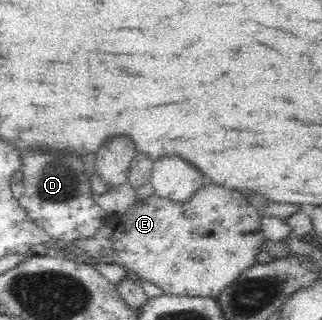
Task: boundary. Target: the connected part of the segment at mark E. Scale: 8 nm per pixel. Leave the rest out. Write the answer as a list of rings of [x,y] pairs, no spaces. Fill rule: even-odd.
[[[215,184],[203,186],[201,192],[195,192],[187,202],[173,202],[156,194],[144,200],[137,200],[122,215],[105,215],[101,228],[83,240],[71,240],[68,244],[84,250],[89,256],[96,258],[101,264],[118,264],[128,272],[136,273],[139,278],[153,282],[167,296],[199,296],[216,298],[231,281],[241,272],[247,271],[257,261],[255,256],[264,250],[266,238],[261,232],[261,216],[257,208],[247,204],[243,194],[219,188]]]

